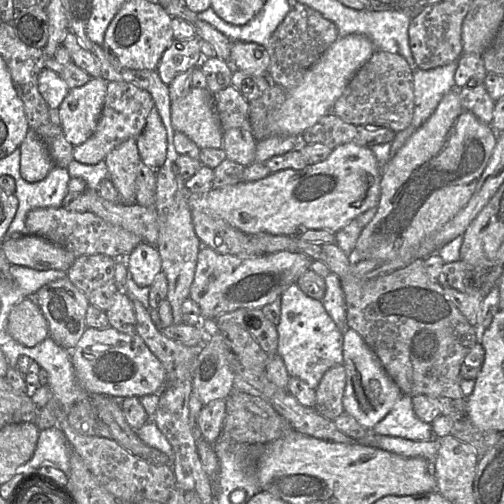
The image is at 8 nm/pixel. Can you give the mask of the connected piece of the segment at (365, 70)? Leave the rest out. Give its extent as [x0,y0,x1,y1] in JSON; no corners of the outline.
[332,51,414,134]

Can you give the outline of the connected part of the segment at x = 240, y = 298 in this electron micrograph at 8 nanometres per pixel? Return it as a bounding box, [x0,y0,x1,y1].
[189,246,311,320]

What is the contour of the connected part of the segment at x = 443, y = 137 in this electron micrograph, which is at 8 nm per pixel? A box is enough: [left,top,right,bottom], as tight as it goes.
[348,89,498,264]

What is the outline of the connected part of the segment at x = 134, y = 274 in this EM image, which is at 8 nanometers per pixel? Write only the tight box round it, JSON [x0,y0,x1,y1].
[125,241,162,287]

